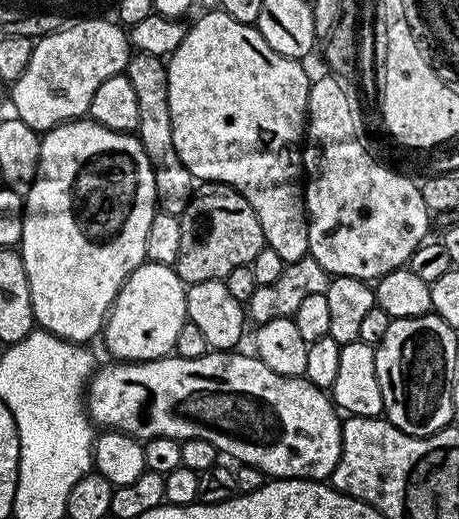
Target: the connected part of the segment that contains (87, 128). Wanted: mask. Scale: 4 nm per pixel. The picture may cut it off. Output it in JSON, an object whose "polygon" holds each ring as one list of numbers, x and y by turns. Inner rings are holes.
{"polygon":[[89,118,67,120,64,124,58,124,42,136,42,149,40,150,40,162,38,163,38,176,34,179,34,185,24,196,26,213,24,214,24,234,20,251,24,262,24,274,28,274,28,286,32,294,32,310,34,311,34,323,45,332,71,340,74,344,86,344,94,335,103,331,106,317,115,298,118,296,122,283,129,278,137,268,146,260,146,243,148,242,148,226,152,226,152,218,156,211,156,186,154,185,154,171,148,158,144,154,142,144,137,135,129,132,117,132,108,130,95,124]]}

